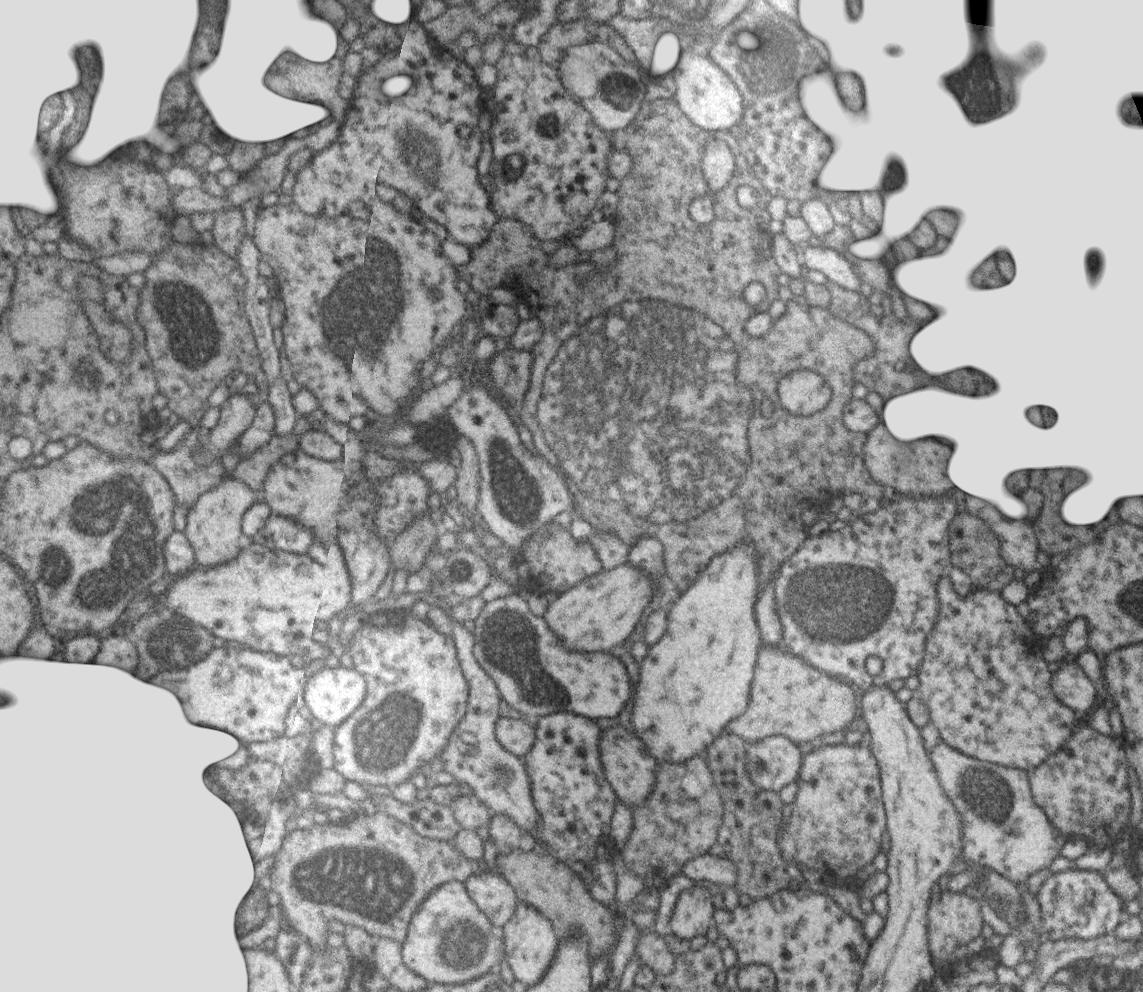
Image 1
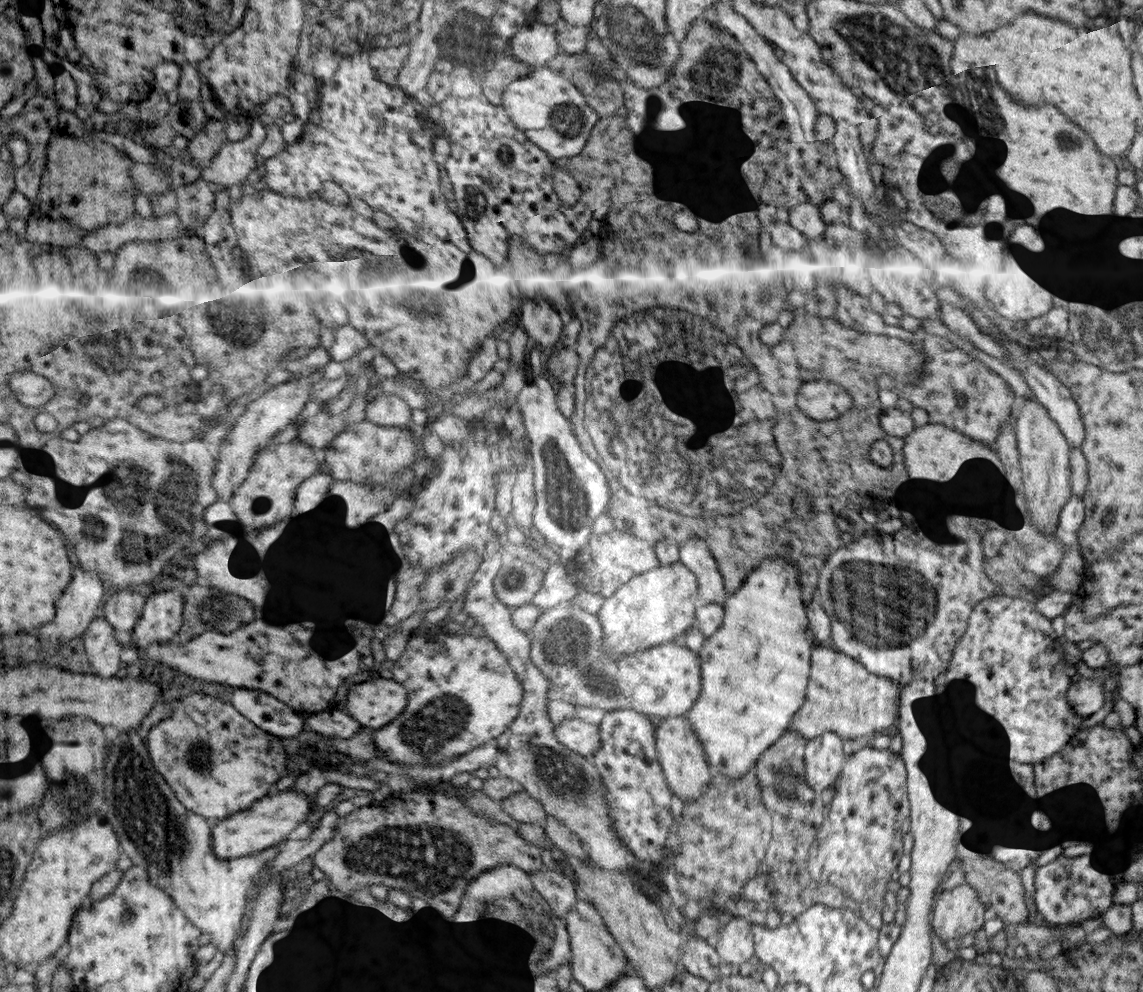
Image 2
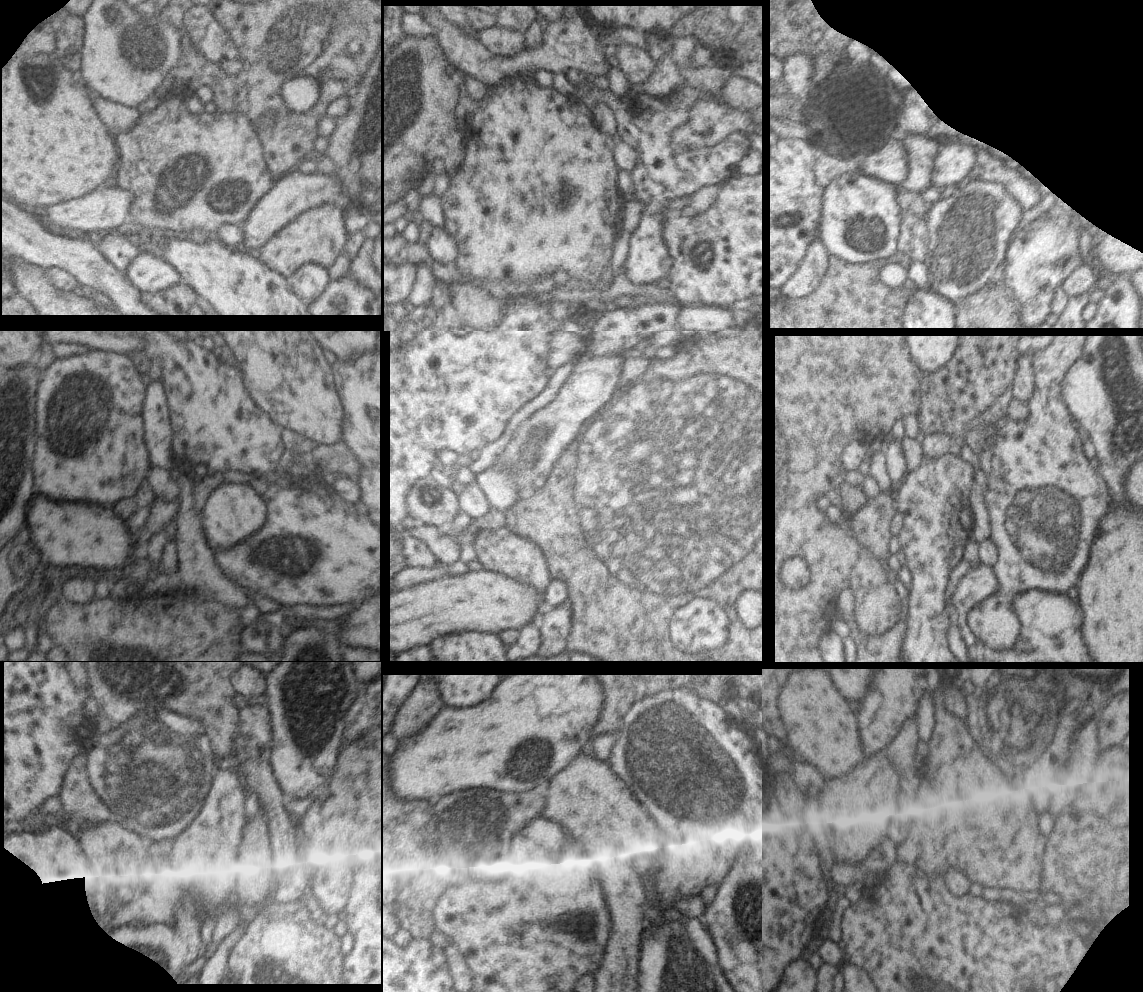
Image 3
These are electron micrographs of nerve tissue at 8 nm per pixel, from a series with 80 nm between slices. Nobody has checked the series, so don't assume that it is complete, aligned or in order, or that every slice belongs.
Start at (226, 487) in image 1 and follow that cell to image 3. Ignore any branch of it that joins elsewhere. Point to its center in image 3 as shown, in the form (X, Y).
(320, 236)

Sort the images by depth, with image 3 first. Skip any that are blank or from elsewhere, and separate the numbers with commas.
3, 2, 1

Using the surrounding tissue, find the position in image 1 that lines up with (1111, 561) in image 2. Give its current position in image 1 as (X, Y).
(1073, 546)

